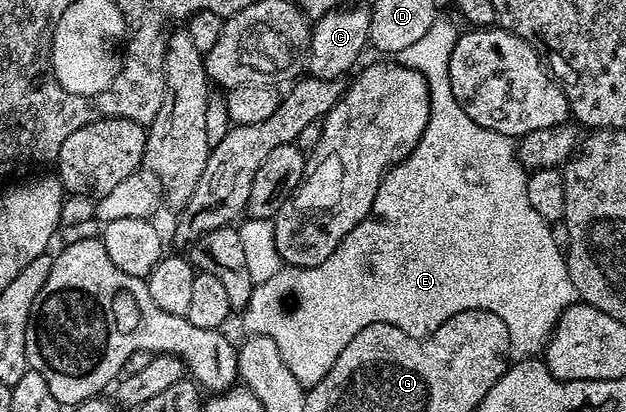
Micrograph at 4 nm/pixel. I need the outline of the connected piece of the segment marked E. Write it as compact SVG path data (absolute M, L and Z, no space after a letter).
M435 20L432 28L416 40L410 49L402 51L400 58L405 65L410 66L413 70L418 70L425 76L426 82L430 85L430 119L424 128L424 136L416 144L416 148L409 154L404 161L399 162L397 166L391 166L390 171L386 173L386 179L380 184L376 192L376 200L364 220L344 236L344 240L323 262L317 266L291 266L285 267L290 274L290 310L248 310L245 315L246 322L251 327L253 333L266 334L276 340L276 346L280 348L280 354L292 368L293 375L300 380L304 388L309 388L320 384L324 376L336 364L336 360L344 348L368 324L373 322L390 322L393 326L399 326L404 332L408 332L417 338L427 338L436 328L440 328L452 316L456 316L465 310L487 310L504 320L504 324L510 333L510 341L515 347L518 346L530 356L537 355L550 341L551 333L558 324L559 318L569 306L575 301L576 291L572 280L570 279L570 270L566 267L566 256L563 247L558 247L558 242L554 239L551 223L543 219L535 208L529 204L528 198L528 170L523 166L519 151L515 143L507 138L504 134L498 134L495 130L484 128L464 112L462 103L456 100L452 92L450 83L450 57L452 48L456 44L460 33L459 27L456 28L450 22Z

